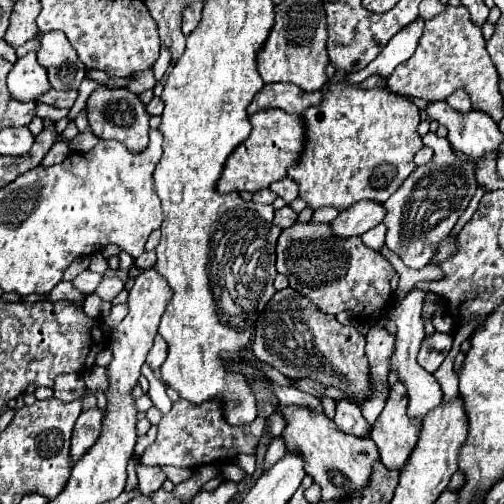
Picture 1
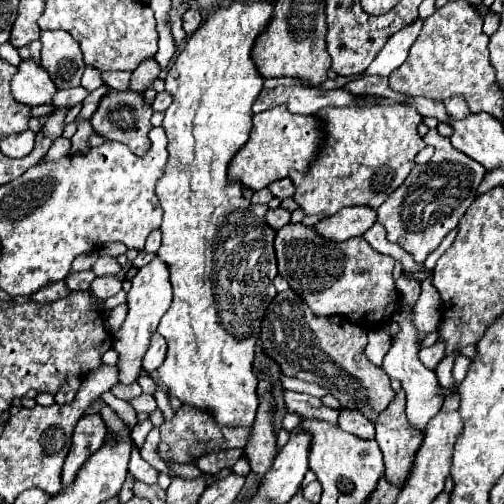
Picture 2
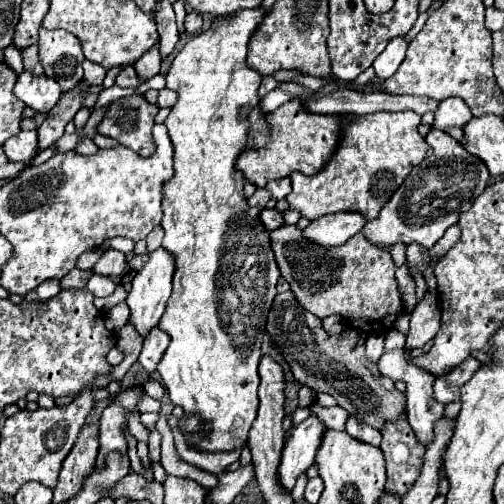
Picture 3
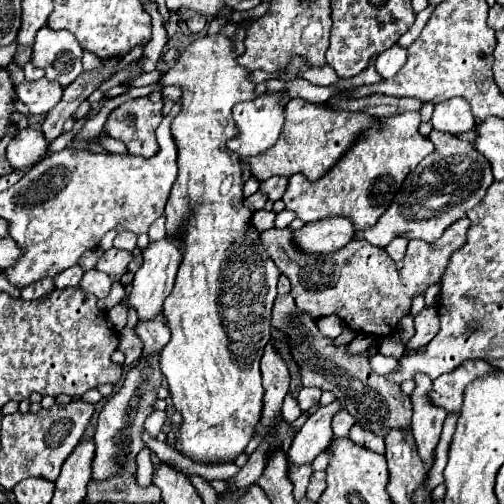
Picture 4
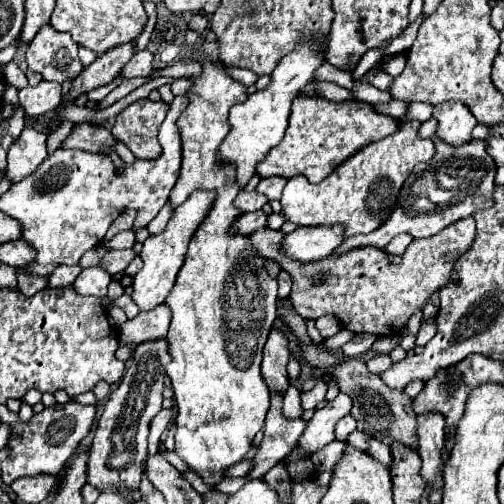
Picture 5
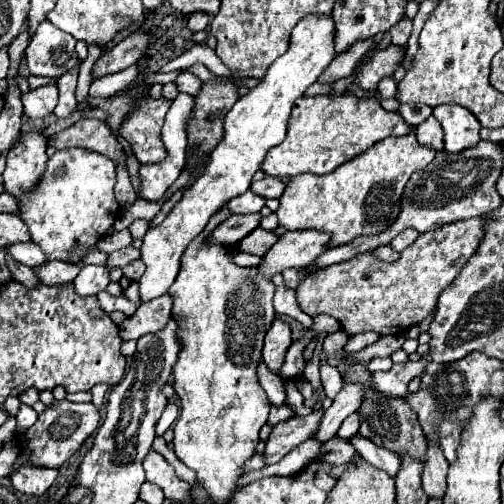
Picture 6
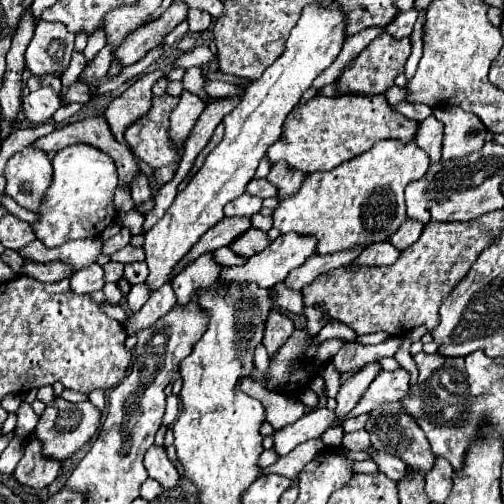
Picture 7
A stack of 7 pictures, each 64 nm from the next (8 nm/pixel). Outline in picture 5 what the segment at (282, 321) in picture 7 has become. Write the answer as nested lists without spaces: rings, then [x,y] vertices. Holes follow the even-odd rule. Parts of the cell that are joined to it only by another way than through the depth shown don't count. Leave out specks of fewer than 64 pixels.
[[[272,328],[268,334],[266,346],[264,346],[264,360],[262,360],[262,378],[268,384],[270,390],[286,392],[288,388],[288,376],[286,376],[286,364],[288,364],[288,338],[282,330]]]

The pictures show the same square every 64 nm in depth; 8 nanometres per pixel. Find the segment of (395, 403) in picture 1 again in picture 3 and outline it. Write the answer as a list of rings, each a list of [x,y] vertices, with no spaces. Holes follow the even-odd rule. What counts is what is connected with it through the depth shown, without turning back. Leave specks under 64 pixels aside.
[[[402,416],[396,422],[388,422],[382,428],[382,446],[386,458],[386,492],[396,492],[400,498],[420,474],[420,464],[424,464],[424,448],[418,444],[410,424]]]

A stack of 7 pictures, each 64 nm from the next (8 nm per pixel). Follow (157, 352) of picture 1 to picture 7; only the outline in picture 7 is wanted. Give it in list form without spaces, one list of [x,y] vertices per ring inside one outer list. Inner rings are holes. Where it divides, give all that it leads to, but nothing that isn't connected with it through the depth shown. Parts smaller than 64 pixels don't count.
[[[164,284],[164,288],[160,288],[160,292],[154,292],[150,296],[150,300],[132,318],[128,318],[126,332],[128,334],[136,334],[142,328],[150,328],[174,304],[176,304],[176,294],[172,292],[172,286],[170,284]]]

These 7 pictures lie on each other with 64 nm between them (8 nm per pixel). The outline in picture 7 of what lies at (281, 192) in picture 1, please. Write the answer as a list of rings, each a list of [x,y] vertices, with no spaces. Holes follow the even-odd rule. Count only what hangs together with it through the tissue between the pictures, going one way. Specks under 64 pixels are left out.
[[[256,178],[248,182],[246,192],[248,192],[248,194],[252,194],[252,196],[260,196],[260,198],[276,196],[276,188],[274,188],[268,180],[256,180]]]

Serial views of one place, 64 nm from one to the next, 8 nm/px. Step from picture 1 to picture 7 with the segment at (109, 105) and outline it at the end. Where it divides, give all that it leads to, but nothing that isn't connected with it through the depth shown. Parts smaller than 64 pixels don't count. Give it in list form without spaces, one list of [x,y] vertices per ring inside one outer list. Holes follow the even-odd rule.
[[[164,94],[152,100],[152,110],[134,122],[126,132],[126,142],[140,162],[150,168],[178,164],[180,148],[170,140],[170,114],[178,106],[178,98]]]

